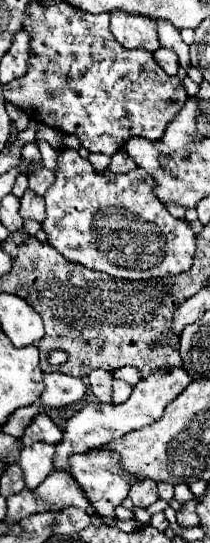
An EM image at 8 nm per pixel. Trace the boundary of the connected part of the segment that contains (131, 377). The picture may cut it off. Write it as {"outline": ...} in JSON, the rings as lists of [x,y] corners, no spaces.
{"outline":[[[122,367],[122,369],[116,369],[116,371],[112,371],[112,377],[114,377],[114,379],[124,379],[124,381],[130,383],[130,385],[136,385],[136,383],[140,381],[138,369],[134,371],[134,367]]]}

